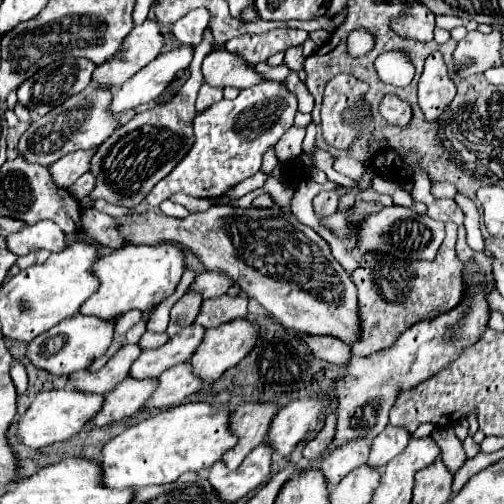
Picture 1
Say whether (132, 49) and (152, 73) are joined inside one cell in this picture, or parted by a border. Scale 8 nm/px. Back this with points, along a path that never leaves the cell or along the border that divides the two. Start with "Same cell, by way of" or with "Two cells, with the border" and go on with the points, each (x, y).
Two cells, with the border (115, 90), (119, 89), (131, 76), (138, 74), (141, 68), (153, 62), (159, 54), (162, 54)

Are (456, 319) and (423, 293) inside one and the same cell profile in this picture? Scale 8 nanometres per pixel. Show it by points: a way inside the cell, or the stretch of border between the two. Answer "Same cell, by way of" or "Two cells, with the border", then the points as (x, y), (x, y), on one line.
Two cells, with the border (406, 330), (417, 322), (433, 319), (439, 317), (439, 314), (448, 313), (449, 310), (454, 309), (462, 301), (463, 294), (465, 293), (462, 273)

